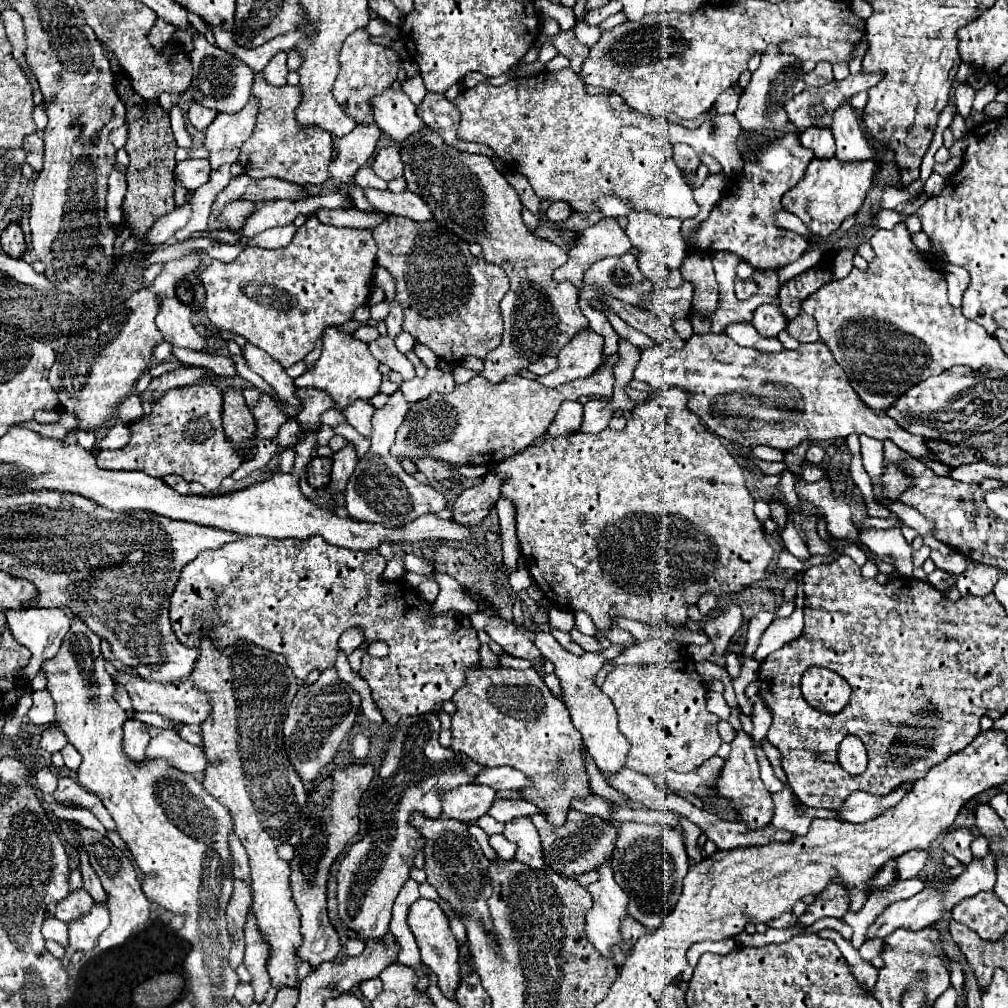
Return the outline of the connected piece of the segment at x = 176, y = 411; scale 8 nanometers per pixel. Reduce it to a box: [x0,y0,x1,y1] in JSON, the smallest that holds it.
[97,384,243,490]

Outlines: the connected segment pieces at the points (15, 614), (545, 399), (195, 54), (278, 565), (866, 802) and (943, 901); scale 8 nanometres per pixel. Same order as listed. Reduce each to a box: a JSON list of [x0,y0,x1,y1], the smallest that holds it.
[[5,608,71,680],[391,354,619,466],[189,34,253,114],[169,536,481,728],[835,784,911,822],[865,854,995,940]]

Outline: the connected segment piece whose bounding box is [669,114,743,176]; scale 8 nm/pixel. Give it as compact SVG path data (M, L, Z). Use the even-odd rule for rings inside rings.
M733 114L715 116L713 122L705 122L697 130L687 130L679 124L669 128L671 142L685 142L697 154L711 154L727 176L737 176L743 170L743 160L737 148L739 138L739 122L735 122Z

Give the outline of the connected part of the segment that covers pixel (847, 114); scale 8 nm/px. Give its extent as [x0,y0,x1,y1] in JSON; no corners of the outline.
[831,102,875,162]

